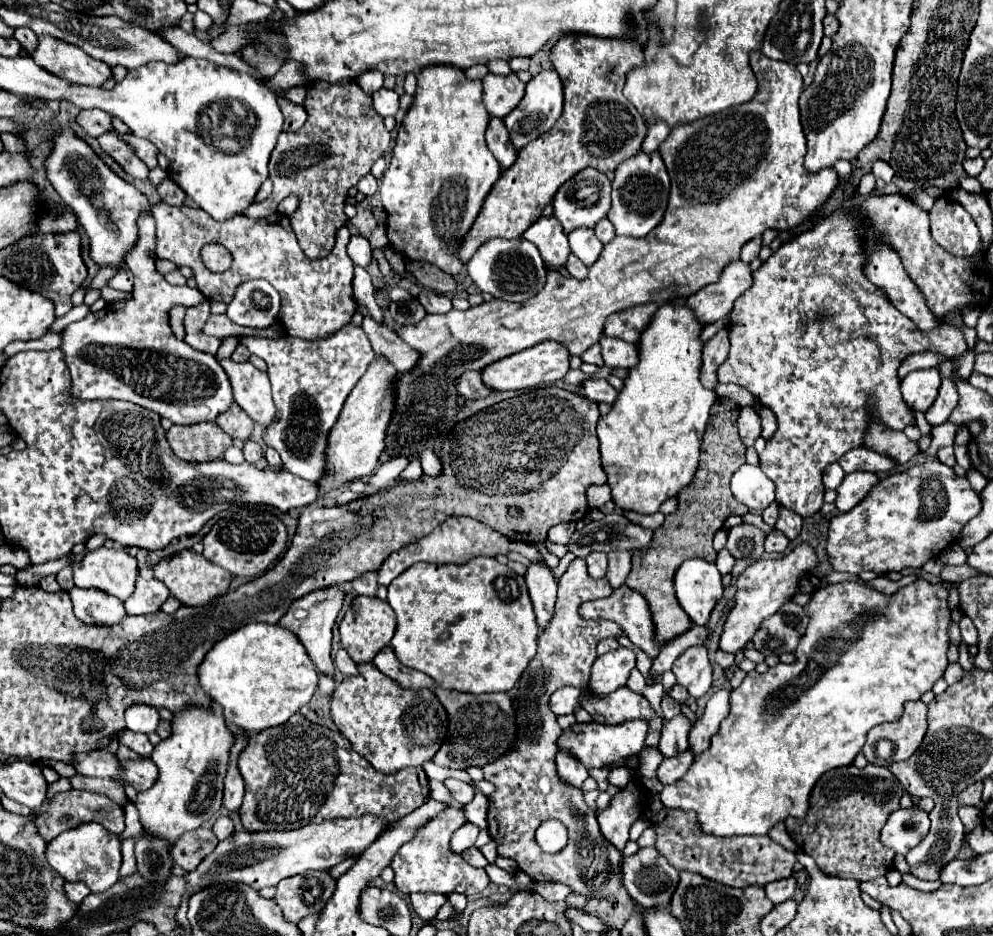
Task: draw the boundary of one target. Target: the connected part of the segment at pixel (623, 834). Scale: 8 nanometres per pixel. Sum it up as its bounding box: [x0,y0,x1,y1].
[597,782,647,852]

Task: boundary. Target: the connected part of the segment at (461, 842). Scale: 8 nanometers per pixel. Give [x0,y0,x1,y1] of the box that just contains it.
[451,822,479,854]

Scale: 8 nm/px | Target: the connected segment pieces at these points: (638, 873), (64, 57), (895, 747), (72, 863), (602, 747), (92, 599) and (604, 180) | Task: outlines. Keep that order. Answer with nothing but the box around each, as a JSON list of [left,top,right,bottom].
[[621,848,679,908],[31,36,111,86],[863,700,927,766],[47,824,121,892],[557,720,649,770],[69,588,125,626],[553,168,611,234]]

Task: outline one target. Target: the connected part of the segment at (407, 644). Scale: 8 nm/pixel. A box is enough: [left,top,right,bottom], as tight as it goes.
[387,558,539,694]

